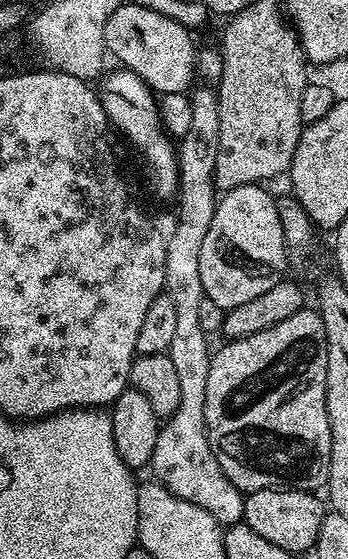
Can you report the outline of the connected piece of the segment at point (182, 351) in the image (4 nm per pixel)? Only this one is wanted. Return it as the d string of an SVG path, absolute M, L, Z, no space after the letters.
M199 86L190 93L193 106L193 118L189 125L189 134L185 134L177 144L177 167L179 170L179 221L175 224L167 240L165 258L166 287L177 306L177 327L173 333L173 342L169 355L177 370L177 379L181 381L181 402L177 410L160 427L157 434L155 457L149 468L155 471L154 479L170 490L177 498L207 510L223 526L240 523L243 518L244 493L221 470L217 458L211 449L207 437L207 423L203 407L205 406L205 382L209 378L212 349L207 349L208 333L201 330L200 307L204 300L201 286L201 242L209 234L209 222L213 222L217 189L215 186L215 163L221 134L219 117L219 93L214 87Z

